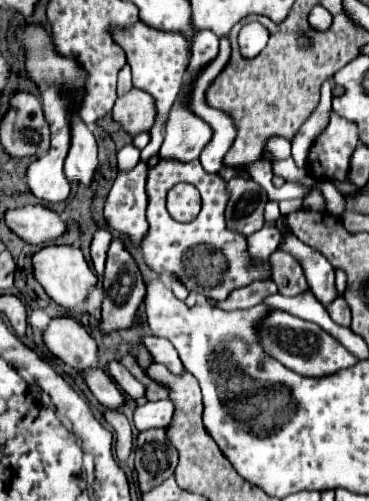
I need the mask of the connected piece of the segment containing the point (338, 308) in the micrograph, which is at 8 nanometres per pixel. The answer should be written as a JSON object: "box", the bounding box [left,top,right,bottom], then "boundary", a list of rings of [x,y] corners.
{"box":[326,296,351,327],"boundary":[[[338,296],[326,310],[335,323],[341,326],[350,327],[351,310],[343,296]]]}

